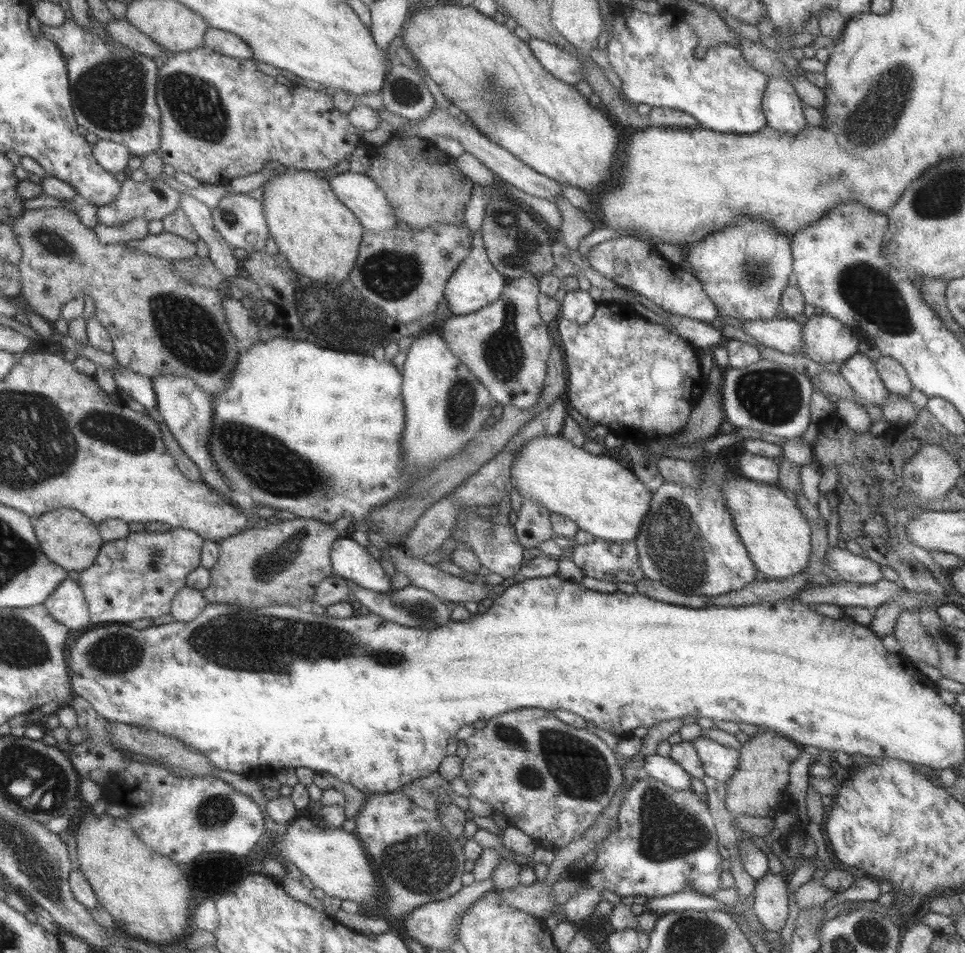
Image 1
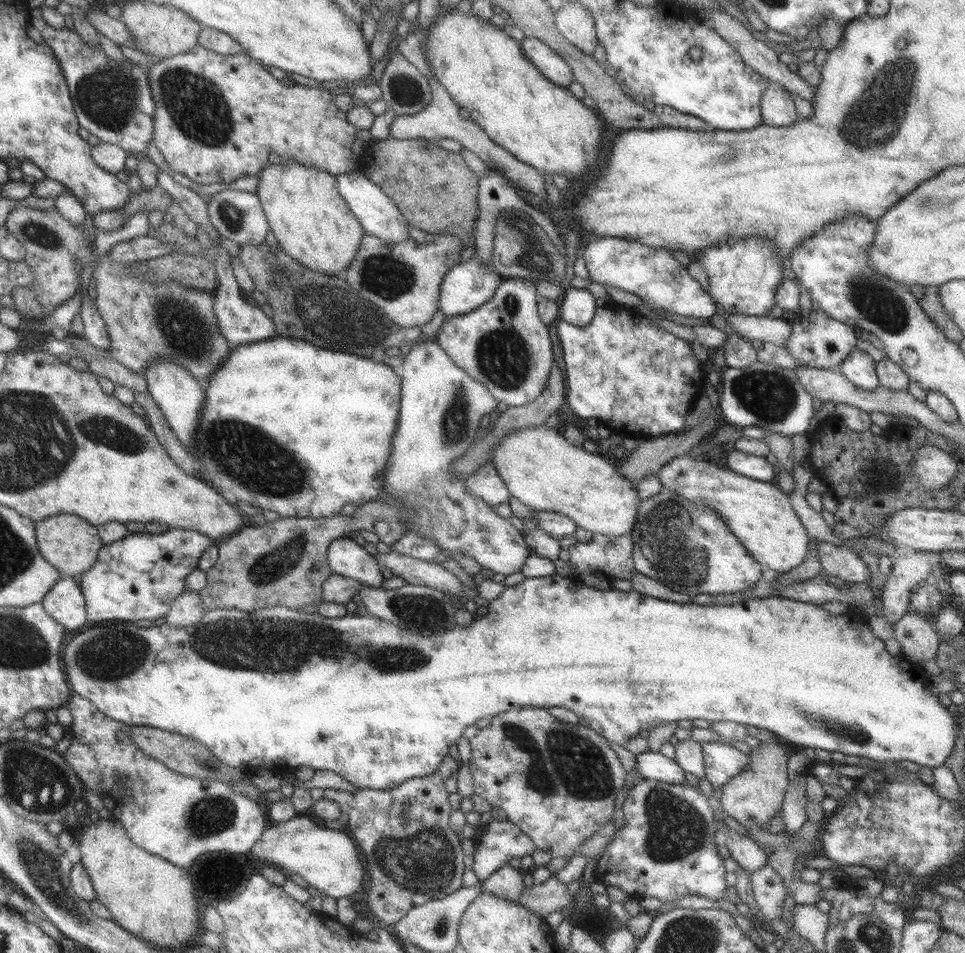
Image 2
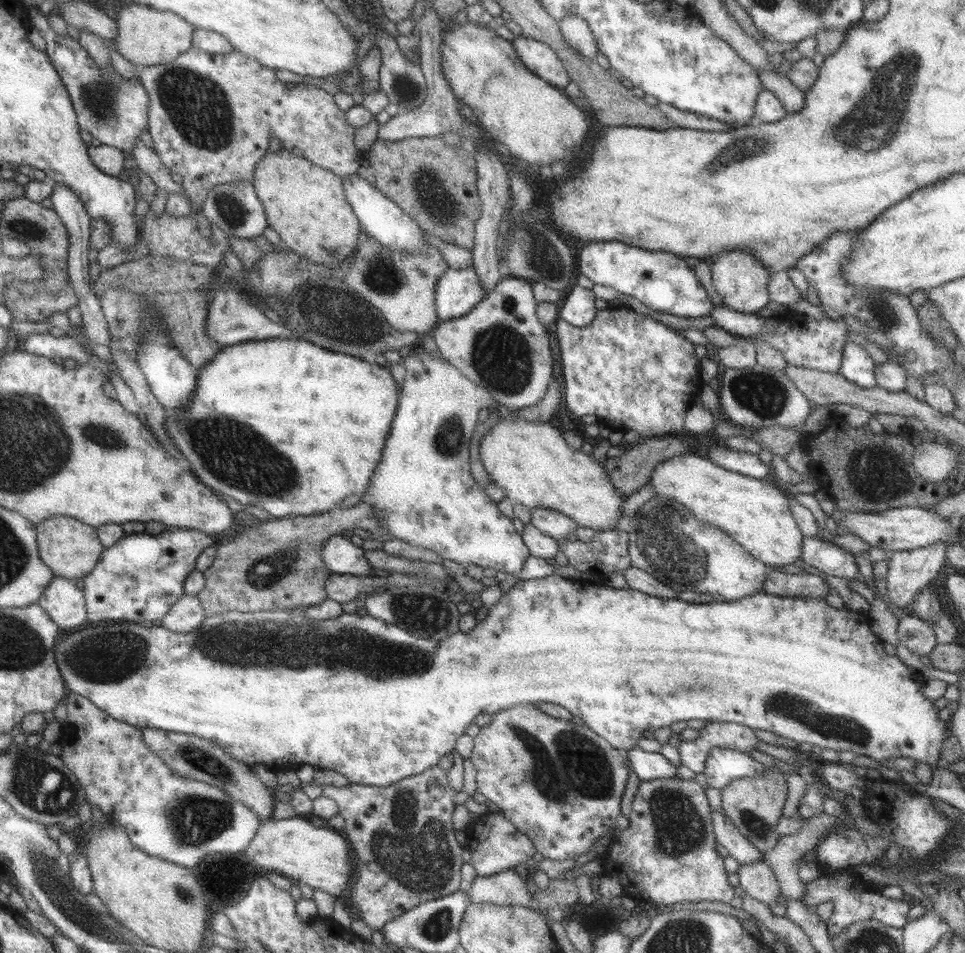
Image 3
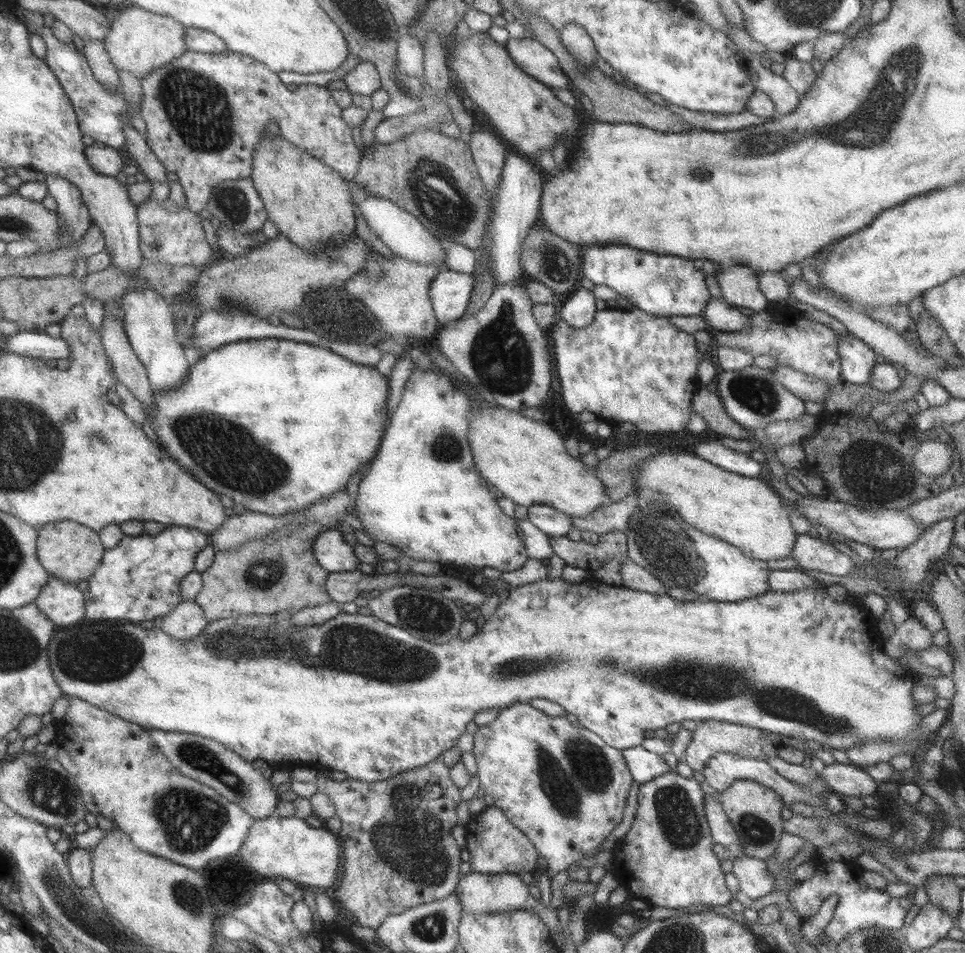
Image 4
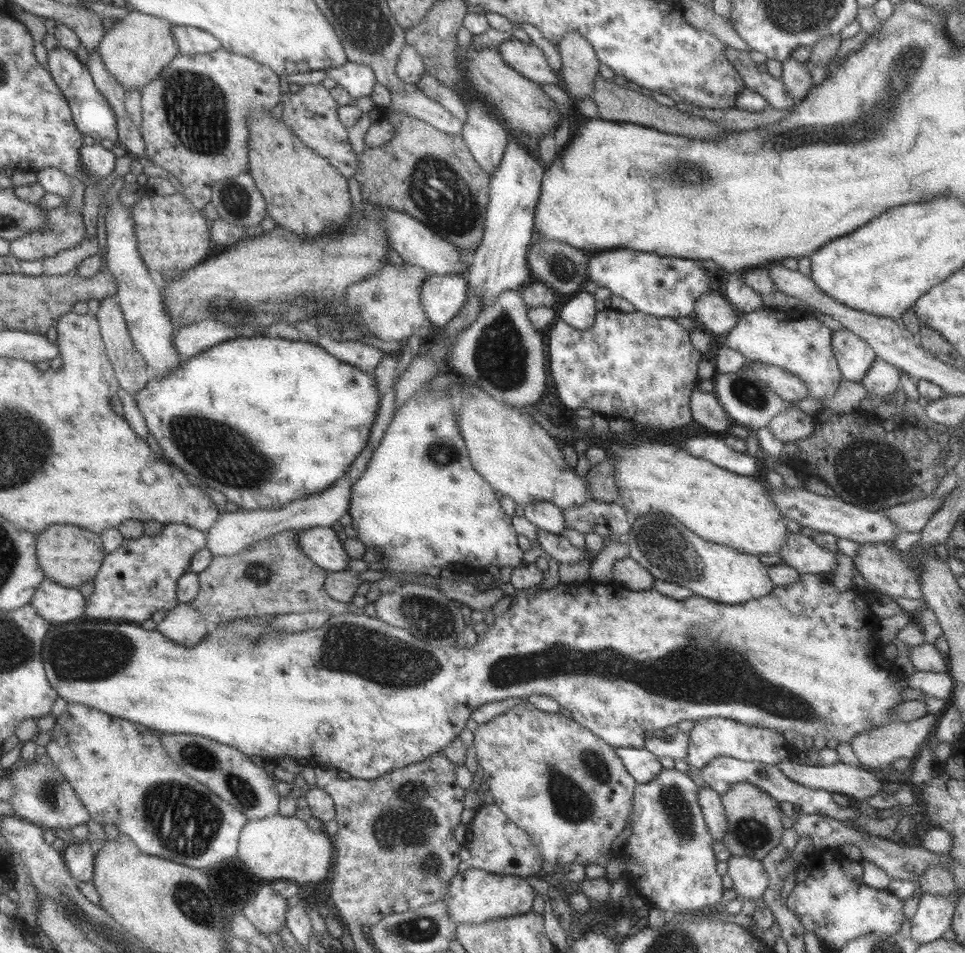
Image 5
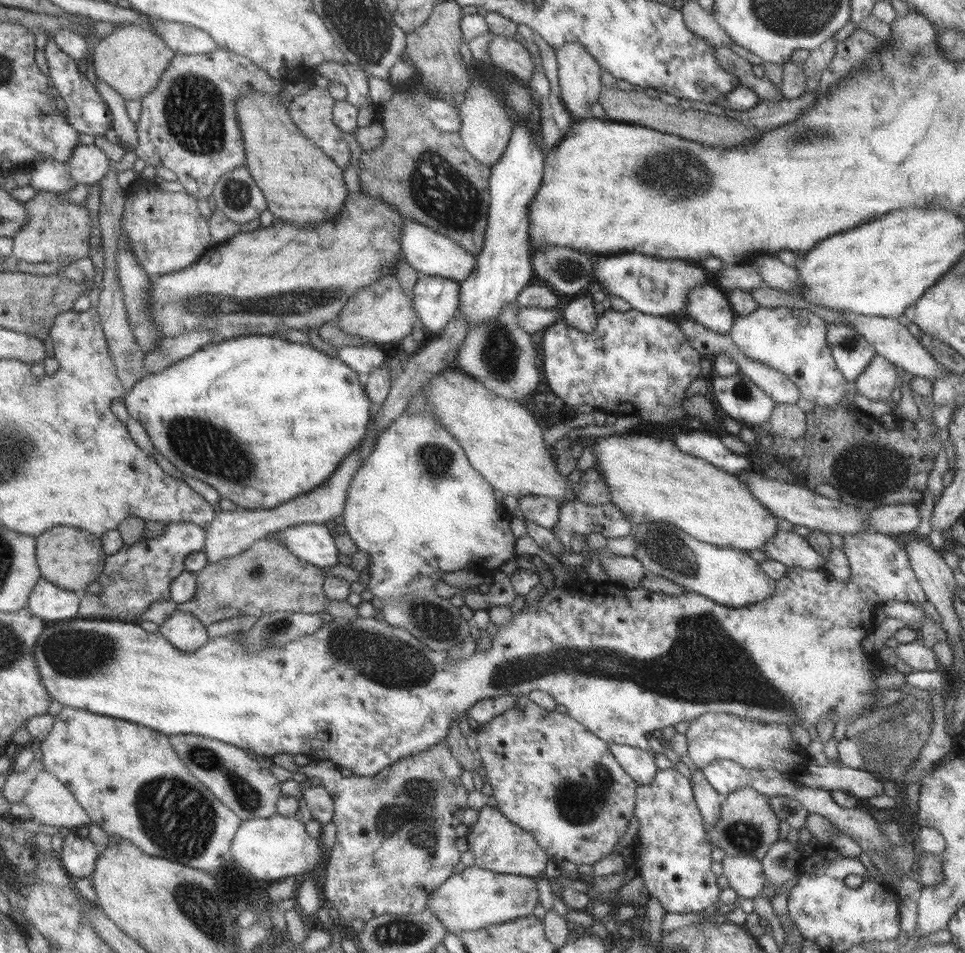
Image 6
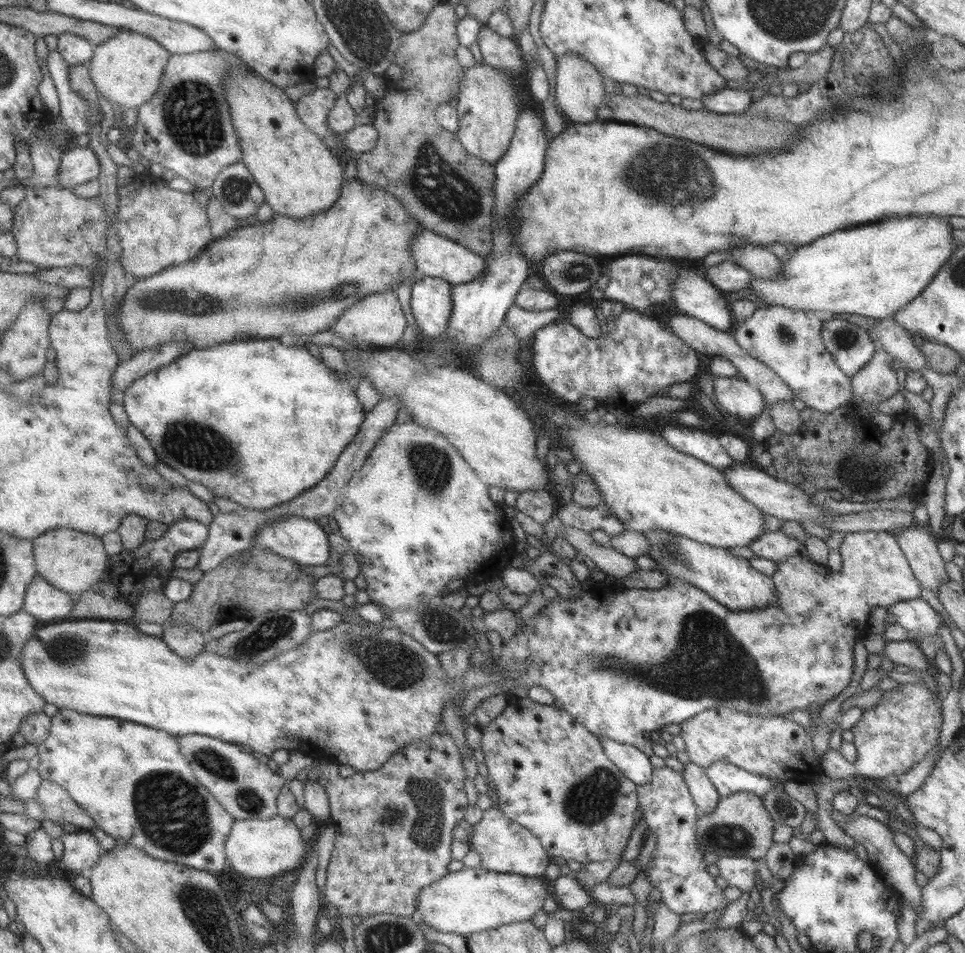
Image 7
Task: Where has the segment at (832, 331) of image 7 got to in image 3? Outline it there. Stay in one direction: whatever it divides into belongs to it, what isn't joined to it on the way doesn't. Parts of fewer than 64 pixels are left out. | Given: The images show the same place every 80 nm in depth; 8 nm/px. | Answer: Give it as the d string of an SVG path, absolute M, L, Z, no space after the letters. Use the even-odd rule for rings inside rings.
M845 341L841 349L840 373L845 380L861 388L875 387L874 368L876 363L859 344Z

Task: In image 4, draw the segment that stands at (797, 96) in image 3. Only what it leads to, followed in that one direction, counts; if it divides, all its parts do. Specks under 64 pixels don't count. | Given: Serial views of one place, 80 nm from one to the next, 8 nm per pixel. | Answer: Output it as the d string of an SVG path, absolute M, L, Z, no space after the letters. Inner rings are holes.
M738 50L735 55L737 65L747 79L751 80L755 90L764 93L773 102L777 116L787 115L797 108L800 99L795 91L783 77L771 73L767 65L760 60L759 54Z

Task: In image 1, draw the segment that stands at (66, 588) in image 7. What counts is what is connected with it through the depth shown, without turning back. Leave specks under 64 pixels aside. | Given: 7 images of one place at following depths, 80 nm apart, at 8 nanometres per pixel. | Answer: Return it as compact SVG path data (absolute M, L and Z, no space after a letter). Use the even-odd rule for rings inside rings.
M53 509L32 520L32 526L43 555L57 566L61 566L67 573L69 571L79 573L89 568L103 544L96 526L77 510Z

